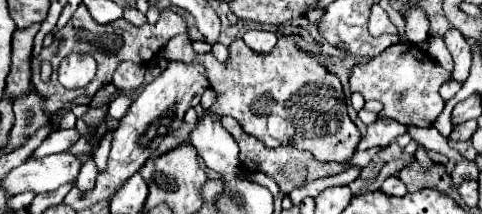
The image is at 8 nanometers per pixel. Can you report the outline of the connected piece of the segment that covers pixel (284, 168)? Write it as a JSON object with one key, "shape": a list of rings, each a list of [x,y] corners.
{"shape":[[[224,117],[222,119],[222,125],[236,139],[236,143],[240,145],[240,161],[242,161],[244,171],[250,171],[250,173],[254,173],[254,171],[266,173],[268,177],[272,177],[278,183],[278,187],[280,187],[280,191],[284,195],[288,195],[292,189],[296,189],[296,187],[300,187],[304,183],[310,183],[314,179],[328,177],[328,175],[338,175],[340,171],[344,171],[344,169],[350,167],[350,165],[342,165],[342,163],[340,165],[338,163],[320,163],[320,161],[314,159],[312,153],[298,151],[298,149],[292,149],[292,147],[274,147],[274,149],[270,149],[262,141],[258,141],[256,137],[246,135],[242,131],[242,127],[232,117]]]}

